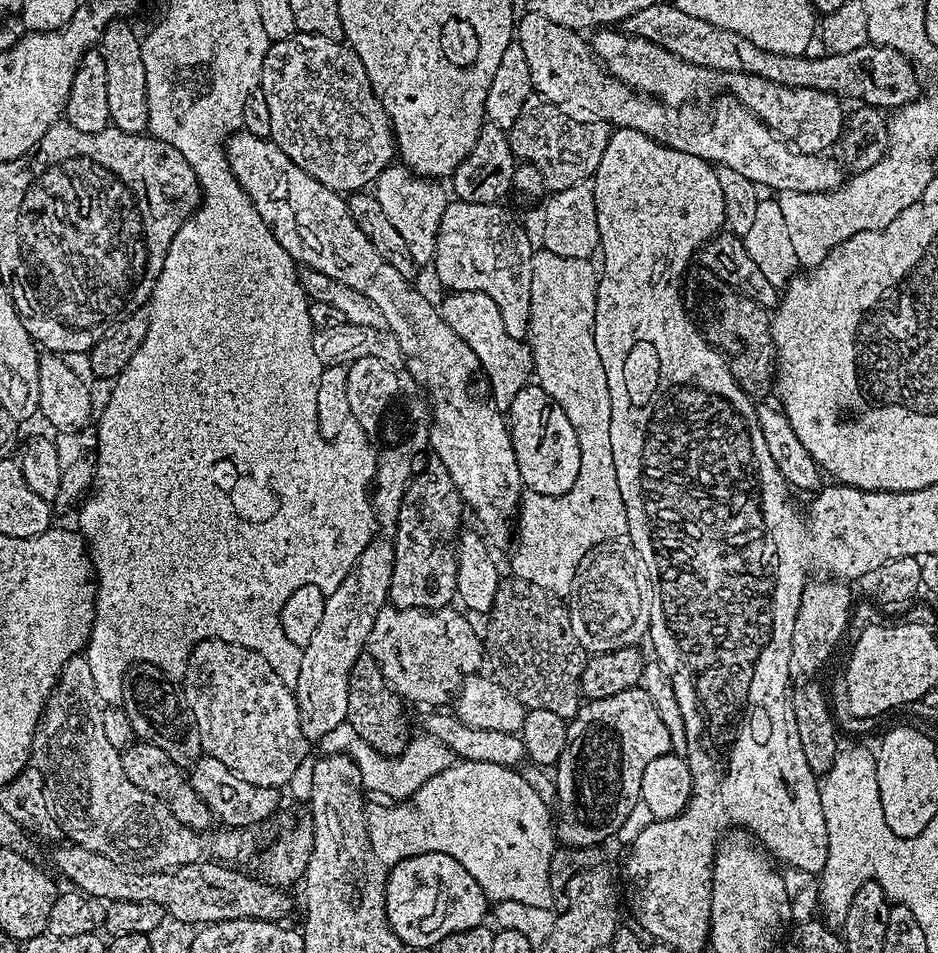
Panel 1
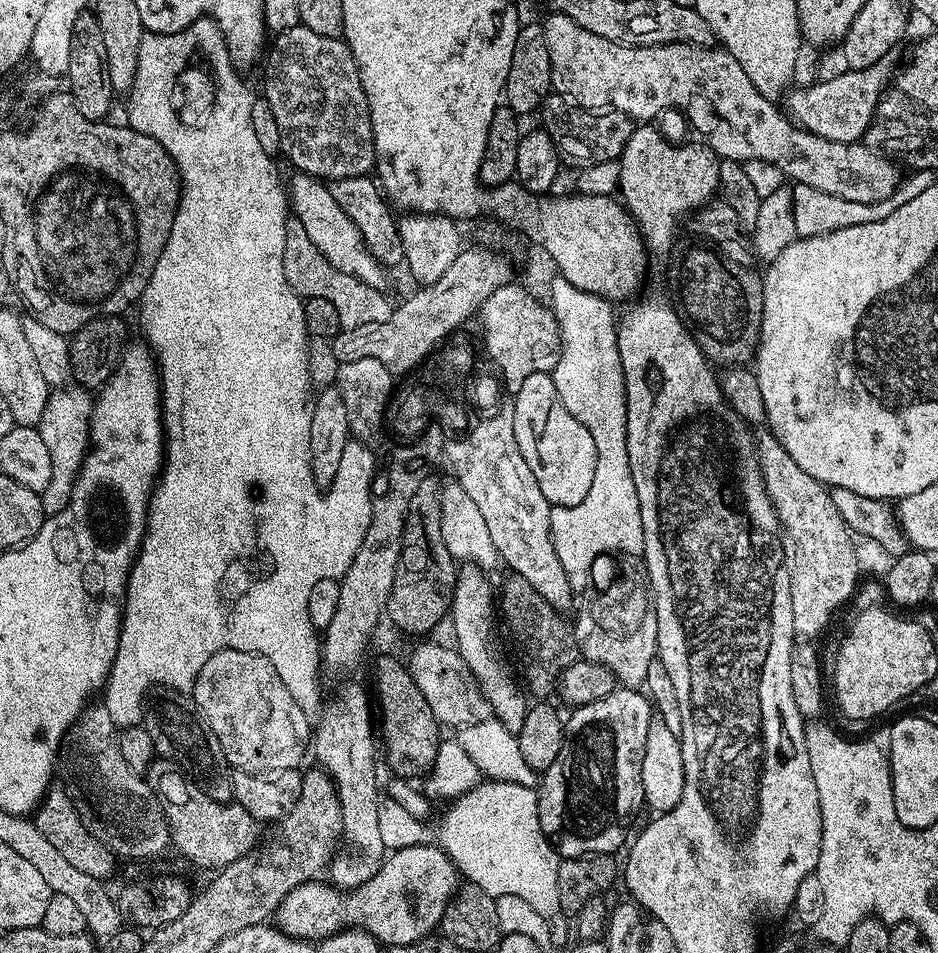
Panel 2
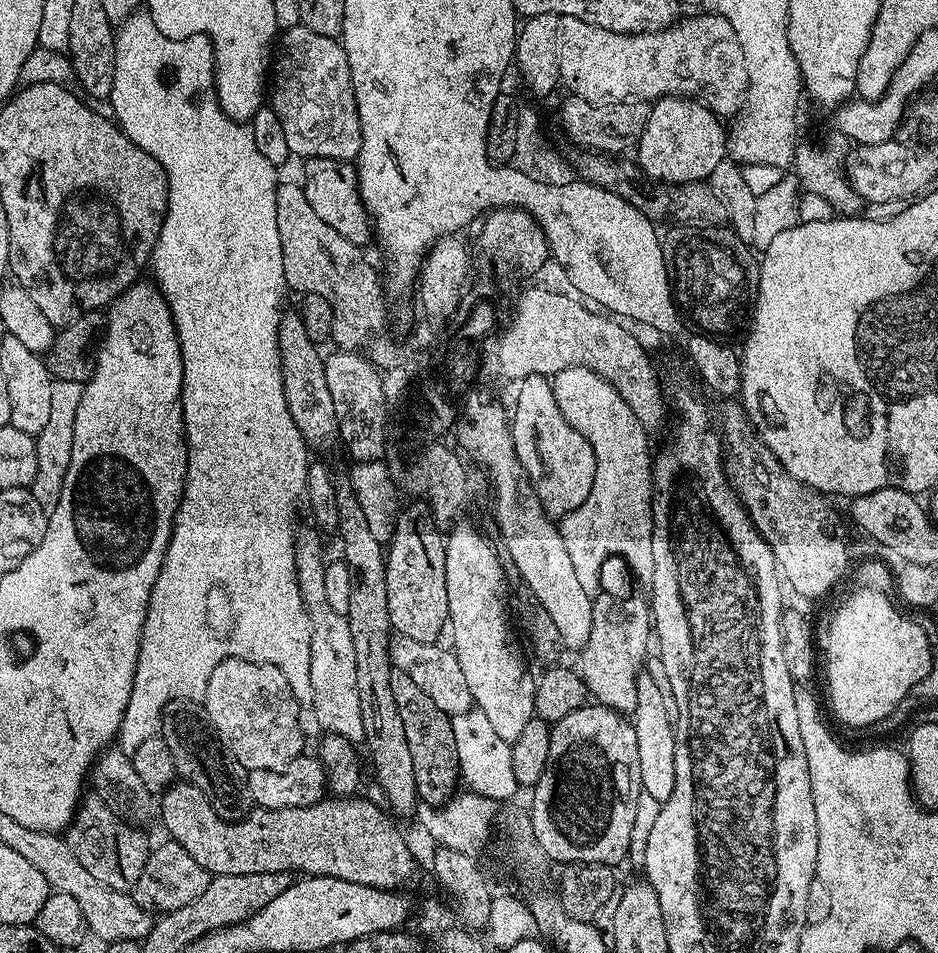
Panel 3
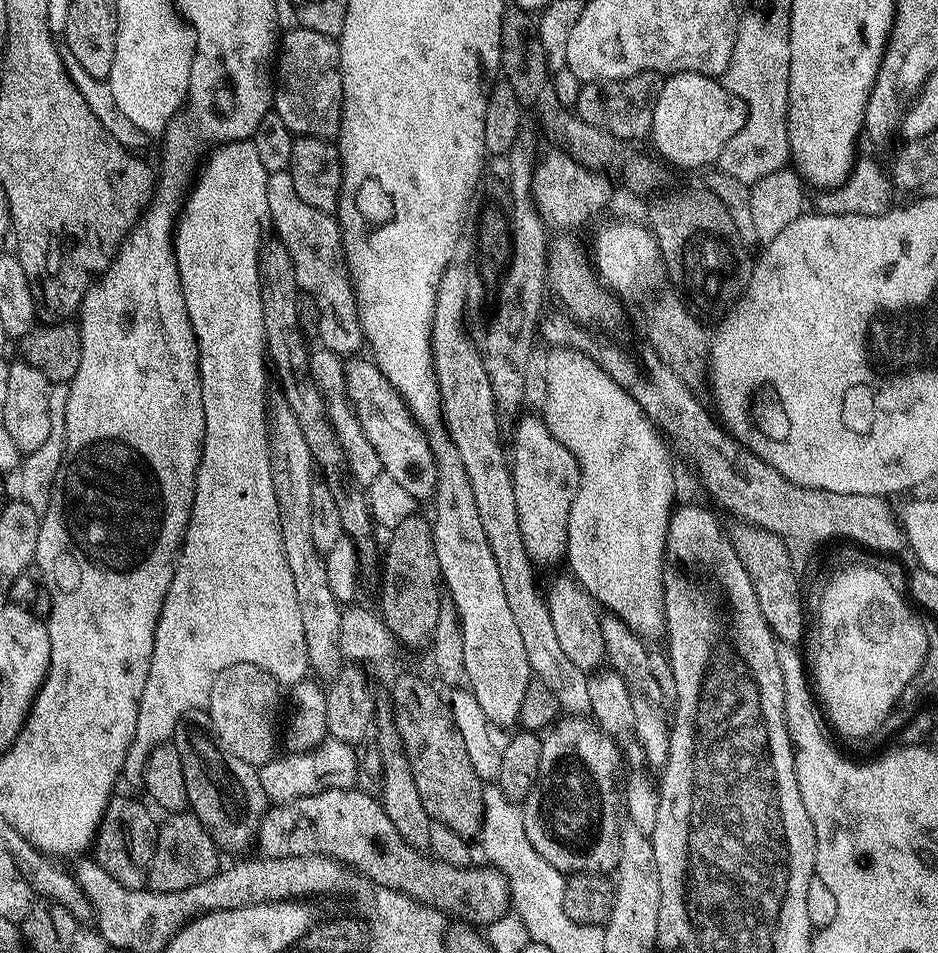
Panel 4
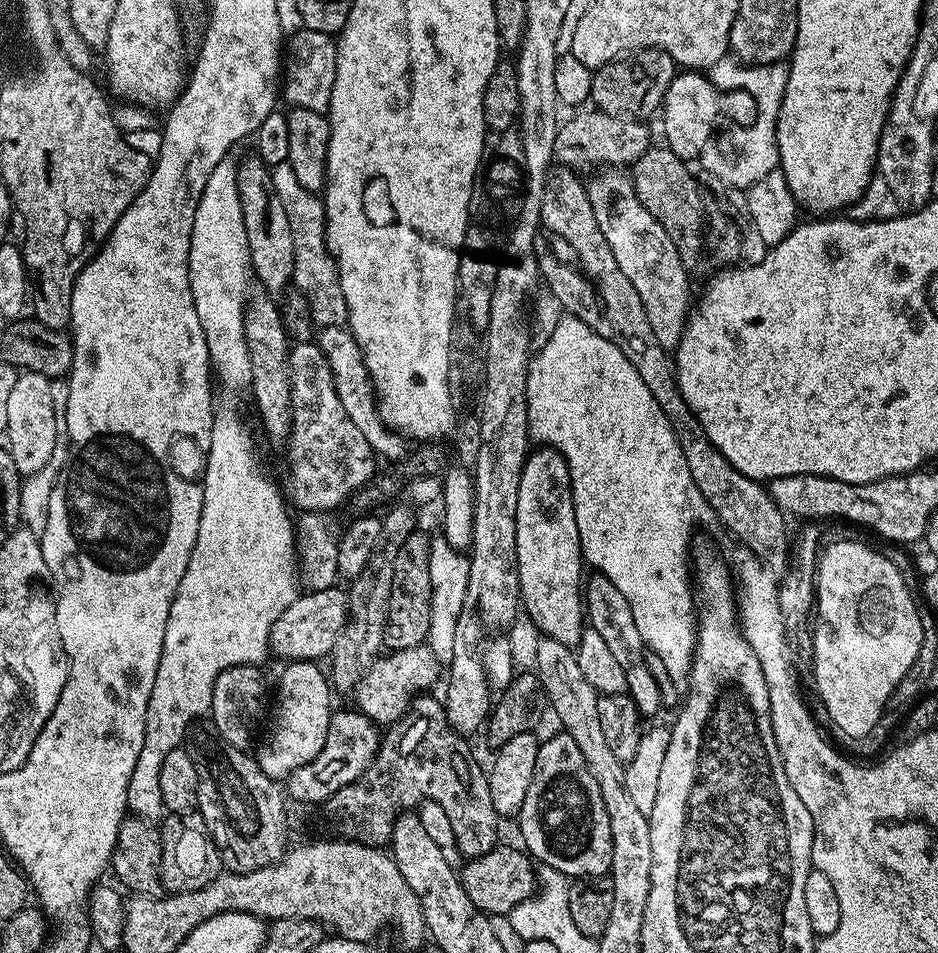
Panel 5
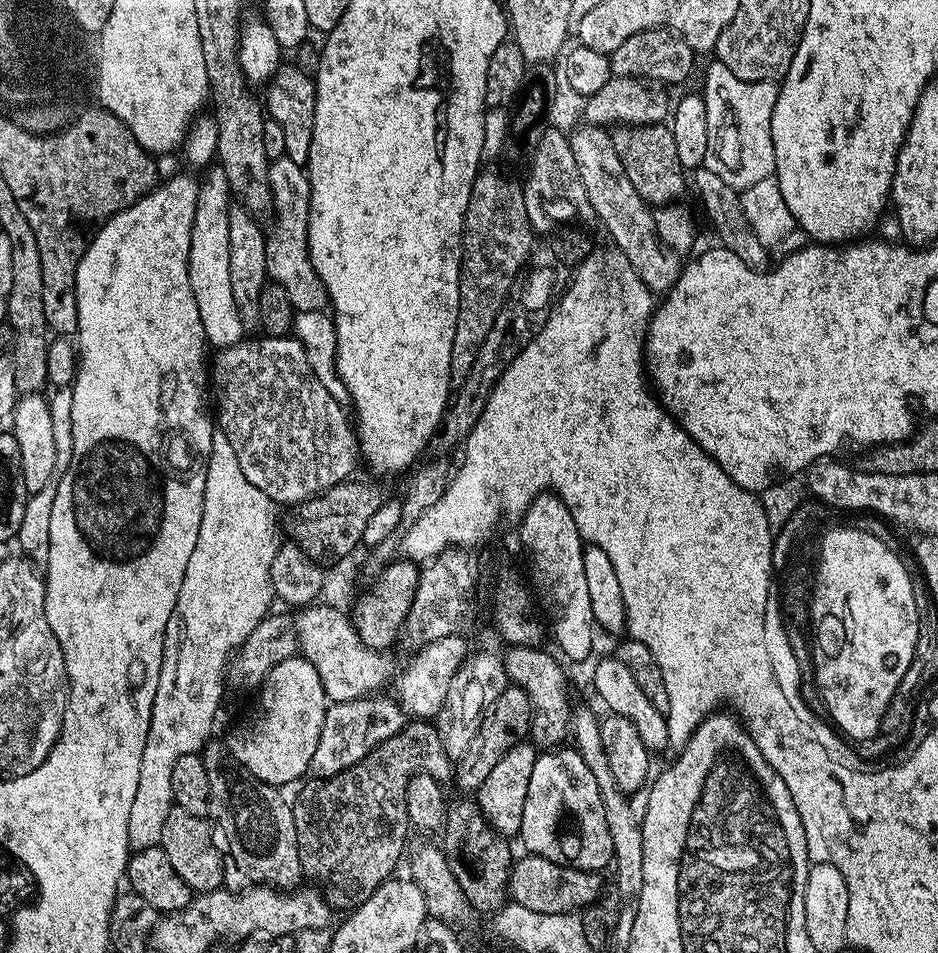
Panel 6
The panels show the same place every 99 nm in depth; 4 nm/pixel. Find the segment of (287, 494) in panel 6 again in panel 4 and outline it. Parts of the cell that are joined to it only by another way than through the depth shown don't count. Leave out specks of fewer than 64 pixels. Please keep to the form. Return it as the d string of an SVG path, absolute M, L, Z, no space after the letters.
M323 346L317 347L309 355L306 361L306 372L313 384L319 388L328 406L328 421L332 423L332 429L336 432L338 442L344 451L343 459L352 467L352 476L360 483L360 486L373 484L382 474L378 450L370 446L370 442L364 437L362 426L356 417L356 411L348 400L348 393L344 390L344 366L345 361L337 352L332 352Z

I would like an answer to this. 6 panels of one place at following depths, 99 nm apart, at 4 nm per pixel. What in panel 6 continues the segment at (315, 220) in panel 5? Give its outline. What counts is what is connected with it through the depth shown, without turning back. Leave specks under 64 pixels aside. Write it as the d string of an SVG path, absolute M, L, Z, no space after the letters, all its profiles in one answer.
M288 156L271 161L268 166L270 194L272 195L272 229L268 228L266 242L266 270L271 283L286 290L296 312L325 311L329 307L328 291L318 278L308 253L308 227L310 226L310 182L305 165L290 162Z

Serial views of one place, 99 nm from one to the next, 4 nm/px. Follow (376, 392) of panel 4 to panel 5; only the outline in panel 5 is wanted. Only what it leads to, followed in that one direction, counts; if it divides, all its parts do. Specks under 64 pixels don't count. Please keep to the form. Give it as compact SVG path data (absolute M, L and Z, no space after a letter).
M326 326L315 333L314 342L320 347L330 366L338 402L342 402L342 407L345 408L346 415L350 417L350 422L354 422L354 426L358 426L358 431L366 437L366 442L370 442L372 451L376 453L377 457L384 459L385 456L388 460L402 459L404 444L406 445L405 437L401 436L399 432L393 432L380 416L380 405L376 402L376 393L364 361L364 355L352 333L344 326Z

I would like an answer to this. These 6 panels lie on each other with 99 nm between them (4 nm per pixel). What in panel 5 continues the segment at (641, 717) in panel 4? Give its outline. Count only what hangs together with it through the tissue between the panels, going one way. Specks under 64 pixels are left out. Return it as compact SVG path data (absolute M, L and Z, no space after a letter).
M599 574L589 575L586 580L586 620L594 630L598 630L598 635L606 641L606 647L614 654L618 661L618 666L626 674L627 693L636 703L641 717L648 718L655 712L661 711L660 695L658 694L658 682L650 675L650 670L646 670L644 665L644 653L646 651L642 642L642 634L638 634L638 626L634 622L634 614L622 598L622 594L610 582L610 578Z

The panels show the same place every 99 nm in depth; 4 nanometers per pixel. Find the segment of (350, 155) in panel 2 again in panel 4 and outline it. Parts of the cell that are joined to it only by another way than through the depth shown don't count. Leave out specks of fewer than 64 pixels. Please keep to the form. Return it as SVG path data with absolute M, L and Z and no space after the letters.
M302 27L287 29L279 37L278 51L274 57L274 91L272 103L278 118L296 136L319 136L332 138L337 135L340 126L340 110L344 102L342 78L340 77L340 50L337 41L326 34Z

